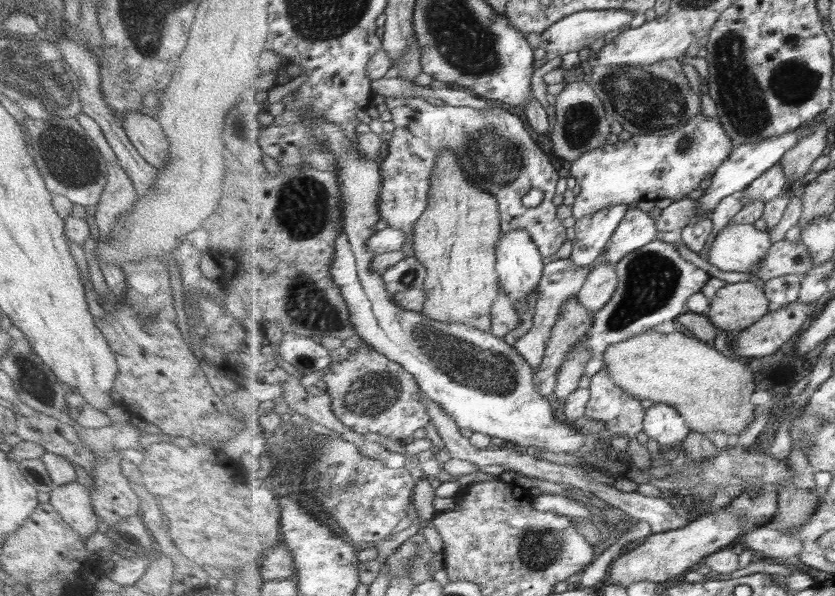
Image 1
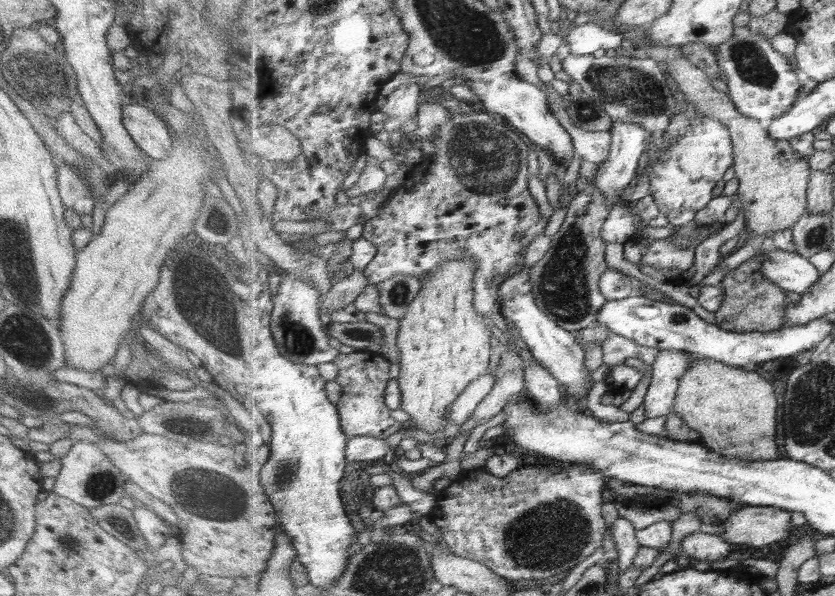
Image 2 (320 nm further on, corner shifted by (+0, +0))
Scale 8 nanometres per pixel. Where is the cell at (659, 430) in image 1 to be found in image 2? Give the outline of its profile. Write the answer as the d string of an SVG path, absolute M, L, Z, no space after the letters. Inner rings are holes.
M660 350L652 366L652 381L644 397L646 417L669 416L673 412L680 381L691 369L691 353L686 350Z

